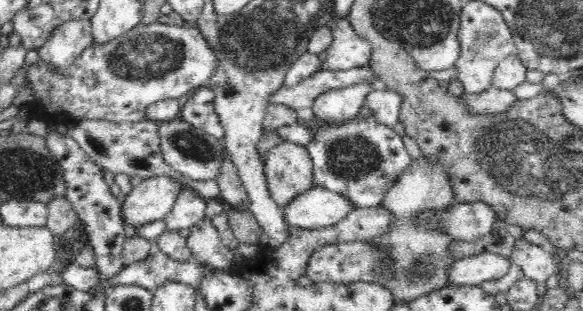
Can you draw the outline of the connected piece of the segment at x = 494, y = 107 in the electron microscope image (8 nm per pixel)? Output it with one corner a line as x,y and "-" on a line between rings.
490,85
488,90
475,95
464,92
459,97
470,114
502,114
518,100
512,91
500,90

